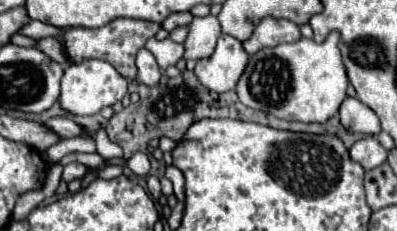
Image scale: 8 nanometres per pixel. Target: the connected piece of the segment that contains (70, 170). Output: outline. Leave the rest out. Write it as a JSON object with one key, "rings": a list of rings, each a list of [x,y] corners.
{"rings":[[[69,163],[69,165],[65,165],[63,179],[69,183],[73,179],[81,179],[85,173],[87,173],[87,167],[85,165],[81,165],[81,163]]]}

